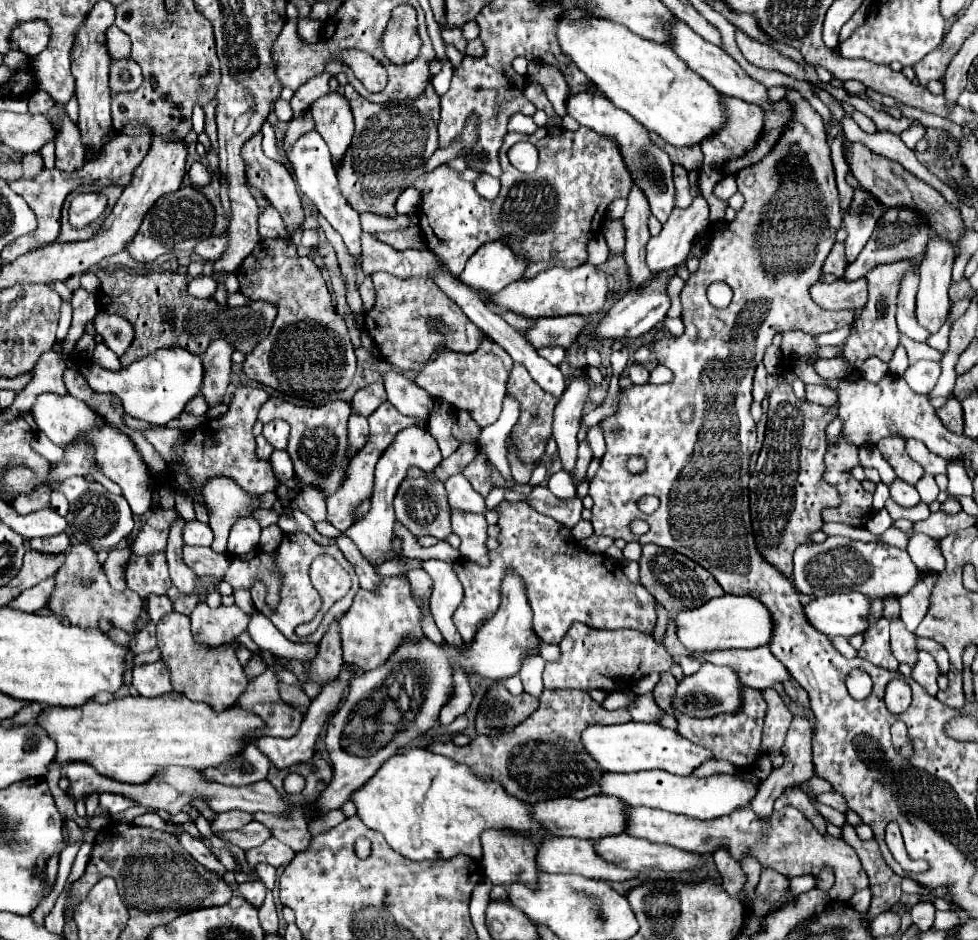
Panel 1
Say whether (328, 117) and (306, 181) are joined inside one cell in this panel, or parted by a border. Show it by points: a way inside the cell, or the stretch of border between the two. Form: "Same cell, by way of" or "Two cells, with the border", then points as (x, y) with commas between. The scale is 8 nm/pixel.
Two cells, with the border (315, 128), (328, 145), (330, 158), (332, 158), (332, 164), (335, 169)

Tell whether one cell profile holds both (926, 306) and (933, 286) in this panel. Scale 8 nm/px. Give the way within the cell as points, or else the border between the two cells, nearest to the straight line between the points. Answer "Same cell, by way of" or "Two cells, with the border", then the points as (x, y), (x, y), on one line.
Same cell, by way of (929, 295)

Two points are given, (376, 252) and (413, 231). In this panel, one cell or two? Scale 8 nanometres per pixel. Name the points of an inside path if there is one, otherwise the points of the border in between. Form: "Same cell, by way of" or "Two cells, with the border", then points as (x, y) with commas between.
Two cells, with the border (372, 234), (377, 241), (386, 243), (393, 247), (393, 249), (397, 249), (397, 251), (427, 248)

